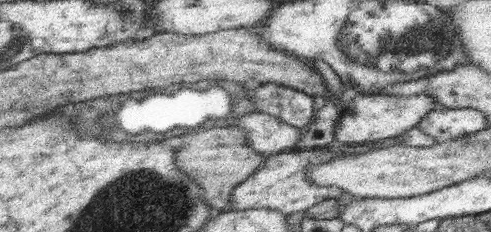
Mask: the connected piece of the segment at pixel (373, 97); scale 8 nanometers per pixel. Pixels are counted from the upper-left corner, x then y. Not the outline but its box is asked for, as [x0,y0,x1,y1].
[334,93,436,147]

